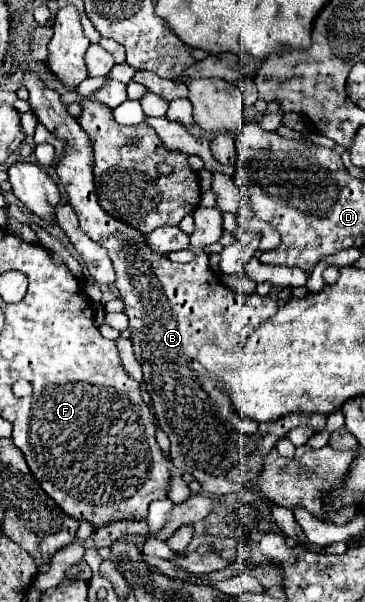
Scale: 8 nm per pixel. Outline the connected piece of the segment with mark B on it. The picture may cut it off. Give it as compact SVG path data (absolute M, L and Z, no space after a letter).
M24 70L22 74L22 84L30 94L28 100L38 122L64 144L56 174L80 220L80 230L90 240L102 244L114 264L116 288L124 302L124 314L130 320L128 330L132 332L134 354L142 364L158 426L170 438L172 464L178 470L190 472L202 484L204 492L216 496L240 492L248 482L260 476L264 458L292 428L308 424L318 432L326 424L326 416L318 414L290 414L270 424L246 420L236 414L230 398L222 394L220 384L196 360L198 348L206 342L220 344L228 350L240 340L246 340L262 320L276 314L278 302L272 296L256 294L240 294L240 300L236 300L236 292L218 282L218 276L210 268L208 254L198 252L194 260L186 264L172 262L166 254L158 254L146 244L146 234L110 216L98 204L90 138L70 114L66 116L66 108L56 90L48 88L34 70Z

